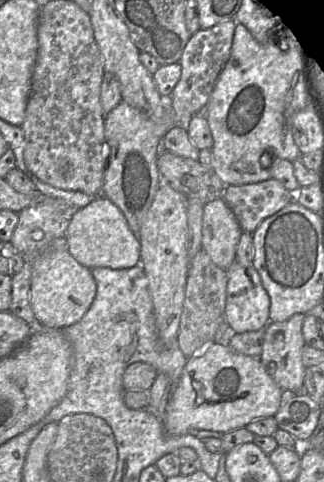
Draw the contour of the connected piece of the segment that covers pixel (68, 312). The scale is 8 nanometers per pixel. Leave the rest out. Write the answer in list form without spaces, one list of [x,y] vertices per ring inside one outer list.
[[[68,250],[43,253],[33,263],[30,286],[30,306],[37,325],[64,329],[77,323],[91,307],[96,290],[91,269],[79,264]]]

